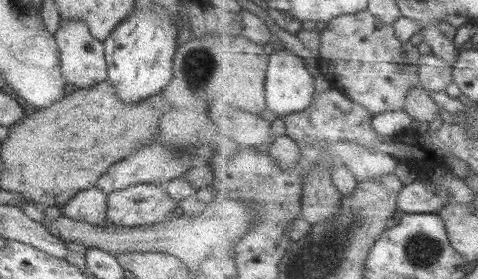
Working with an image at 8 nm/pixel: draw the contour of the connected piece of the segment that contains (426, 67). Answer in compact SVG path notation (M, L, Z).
M433 52L432 55L421 55L421 78L423 78L423 86L428 90L435 92L443 92L447 90L455 81L454 66L449 64L447 60L443 60L441 56L437 56Z

